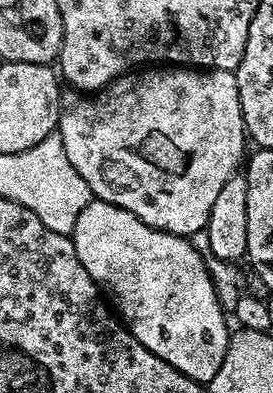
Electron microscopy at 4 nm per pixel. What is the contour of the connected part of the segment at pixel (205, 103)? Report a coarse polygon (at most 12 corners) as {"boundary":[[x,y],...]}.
{"boundary":[[154,65],[61,108],[91,196],[205,231],[248,147],[234,72]]}

